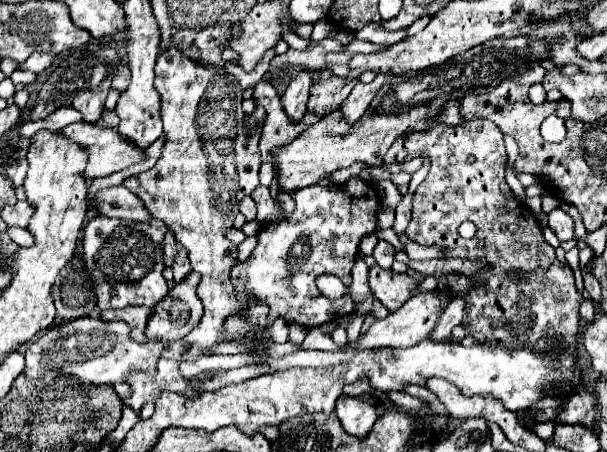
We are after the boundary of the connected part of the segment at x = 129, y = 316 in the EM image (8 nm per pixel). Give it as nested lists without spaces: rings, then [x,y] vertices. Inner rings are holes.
[[[128,306],[128,308],[122,308],[122,310],[100,310],[98,316],[104,318],[104,320],[122,320],[122,322],[126,322],[130,326],[132,340],[146,340],[144,328],[146,328],[146,320],[150,316],[150,308]]]

